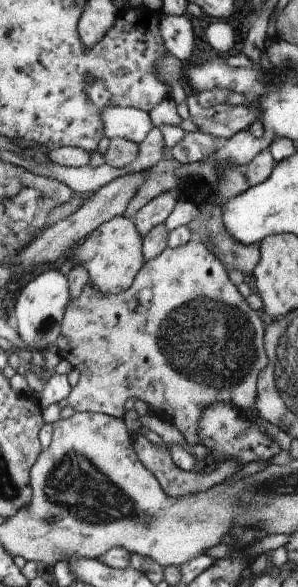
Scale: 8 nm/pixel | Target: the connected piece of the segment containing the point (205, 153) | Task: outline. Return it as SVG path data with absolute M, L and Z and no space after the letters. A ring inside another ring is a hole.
M185 133L185 137L171 149L171 157L179 165L199 163L215 153L215 137L207 133Z

